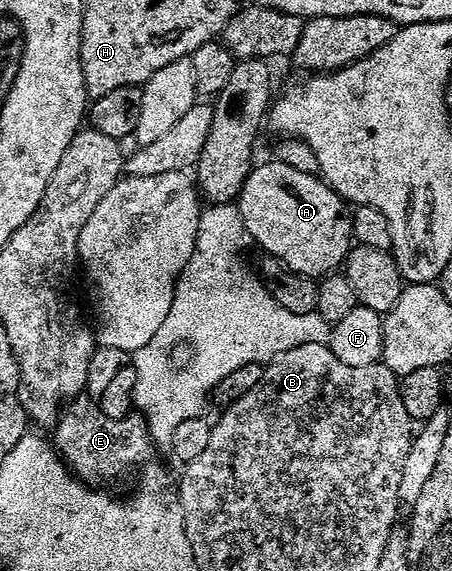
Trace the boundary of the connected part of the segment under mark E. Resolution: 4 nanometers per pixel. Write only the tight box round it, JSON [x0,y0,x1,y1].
[51,395,155,483]

